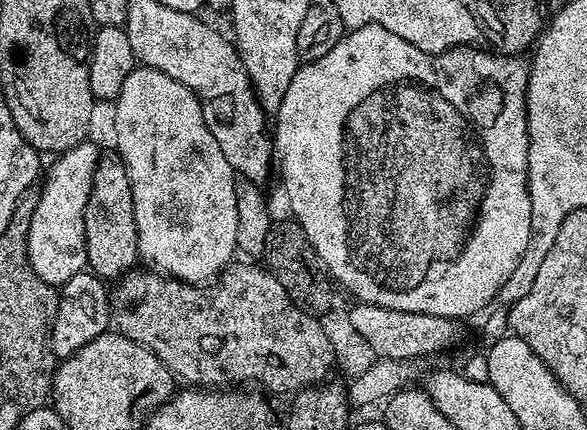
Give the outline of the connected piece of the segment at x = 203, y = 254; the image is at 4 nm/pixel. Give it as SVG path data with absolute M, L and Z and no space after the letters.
M137 65L112 107L116 154L131 181L140 262L188 284L216 280L238 250L237 175L203 121L201 100L167 73Z

